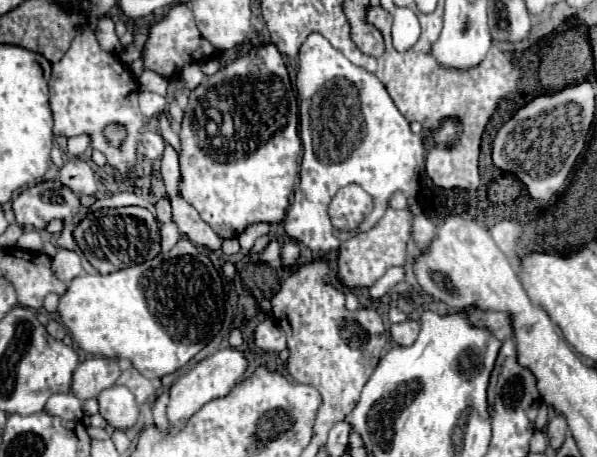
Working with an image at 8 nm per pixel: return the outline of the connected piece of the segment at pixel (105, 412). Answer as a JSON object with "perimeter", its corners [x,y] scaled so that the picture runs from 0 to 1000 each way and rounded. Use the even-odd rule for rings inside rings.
{"perimeter":[[[183,847],[173,860],[166,860],[162,877],[169,908],[186,934],[216,939],[229,926],[233,886],[226,877],[226,864],[213,847]]]}

